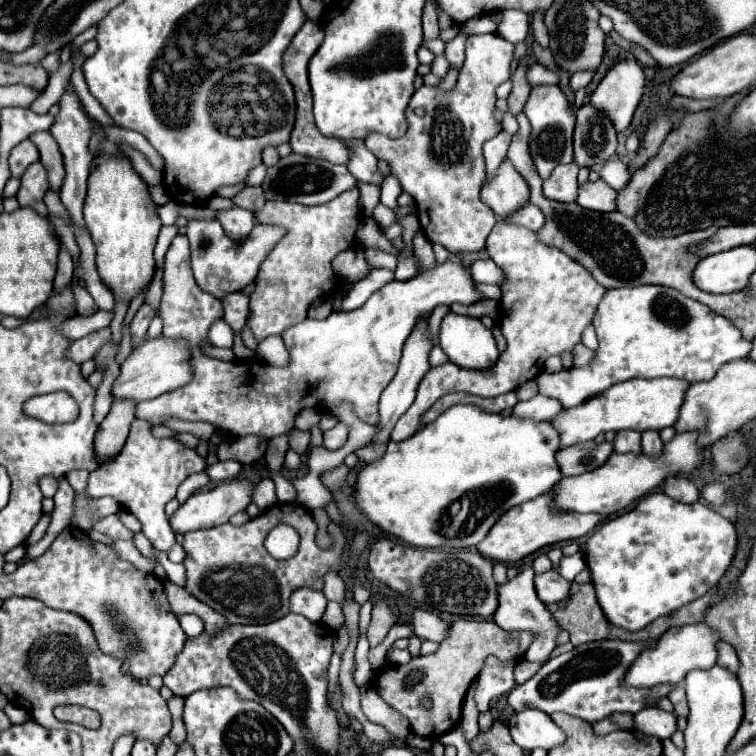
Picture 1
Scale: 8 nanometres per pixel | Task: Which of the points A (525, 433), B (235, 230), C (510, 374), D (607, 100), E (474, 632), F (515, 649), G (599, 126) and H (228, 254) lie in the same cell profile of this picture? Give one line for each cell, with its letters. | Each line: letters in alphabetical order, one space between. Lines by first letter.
A
B
C
D
E F
G
H

